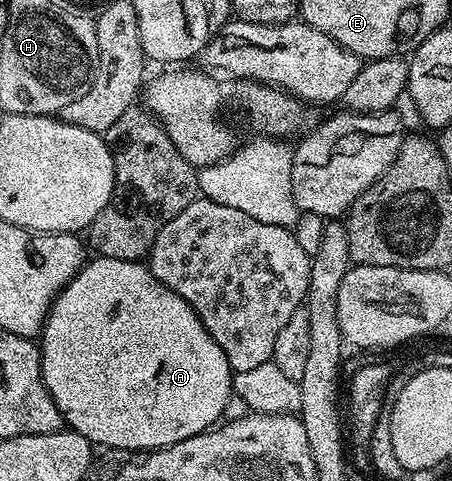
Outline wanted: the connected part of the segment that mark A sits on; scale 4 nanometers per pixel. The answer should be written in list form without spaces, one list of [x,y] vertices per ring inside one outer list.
[[[97,256],[82,266],[54,298],[53,305],[49,307],[49,316],[45,319],[45,327],[42,328],[39,337],[39,347],[41,350],[41,380],[45,383],[45,388],[54,400],[55,406],[61,411],[64,423],[72,431],[86,436],[90,444],[94,446],[102,444],[103,447],[109,448],[105,450],[128,450],[137,454],[142,450],[169,448],[187,438],[198,436],[200,432],[210,431],[226,415],[224,414],[225,407],[228,406],[233,392],[234,371],[230,368],[223,350],[219,350],[215,338],[207,334],[195,310],[191,310],[191,306],[183,302],[183,298],[179,298],[175,290],[163,286],[159,278],[152,276],[144,263],[136,260]]]

